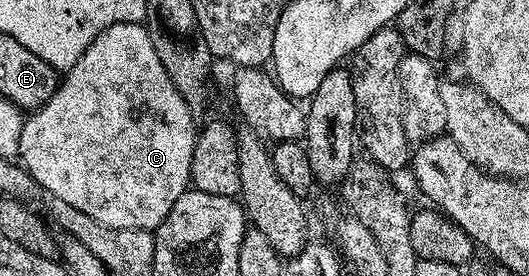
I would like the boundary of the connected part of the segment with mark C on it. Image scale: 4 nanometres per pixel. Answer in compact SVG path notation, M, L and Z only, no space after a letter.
M144 23L116 24L103 30L103 34L99 34L95 38L95 42L91 42L91 46L87 46L87 50L79 58L79 62L75 62L75 66L64 73L63 79L53 92L51 99L26 119L19 134L19 163L26 172L31 174L31 178L35 178L38 189L45 191L46 188L53 200L62 200L67 202L67 206L75 206L75 210L83 210L83 214L87 214L87 218L95 218L95 222L99 222L103 226L123 230L135 230L136 228L156 230L163 222L163 218L167 218L171 206L175 206L179 194L183 194L190 187L191 158L199 131L198 125L193 125L193 120L195 120L195 113L187 106L187 102L175 86L175 82L171 82L167 70L163 70L163 62L159 62L159 54L155 54L155 46L151 46L148 27Z

